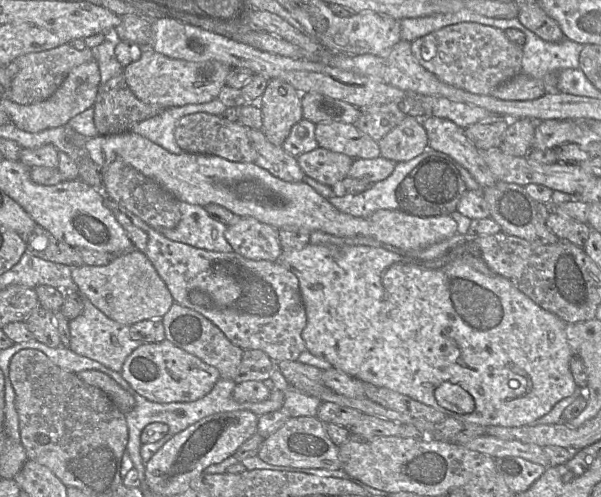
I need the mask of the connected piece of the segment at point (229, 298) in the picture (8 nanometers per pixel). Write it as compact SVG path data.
M105 195L104 204L124 228L134 248L144 253L151 261L167 285L174 302L195 310L209 319L234 345L244 351L261 350L275 363L283 360L296 361L300 354L307 349L302 337L302 332L307 324L307 314L299 279L292 271L277 261L253 260L234 251L216 252L172 241Z

